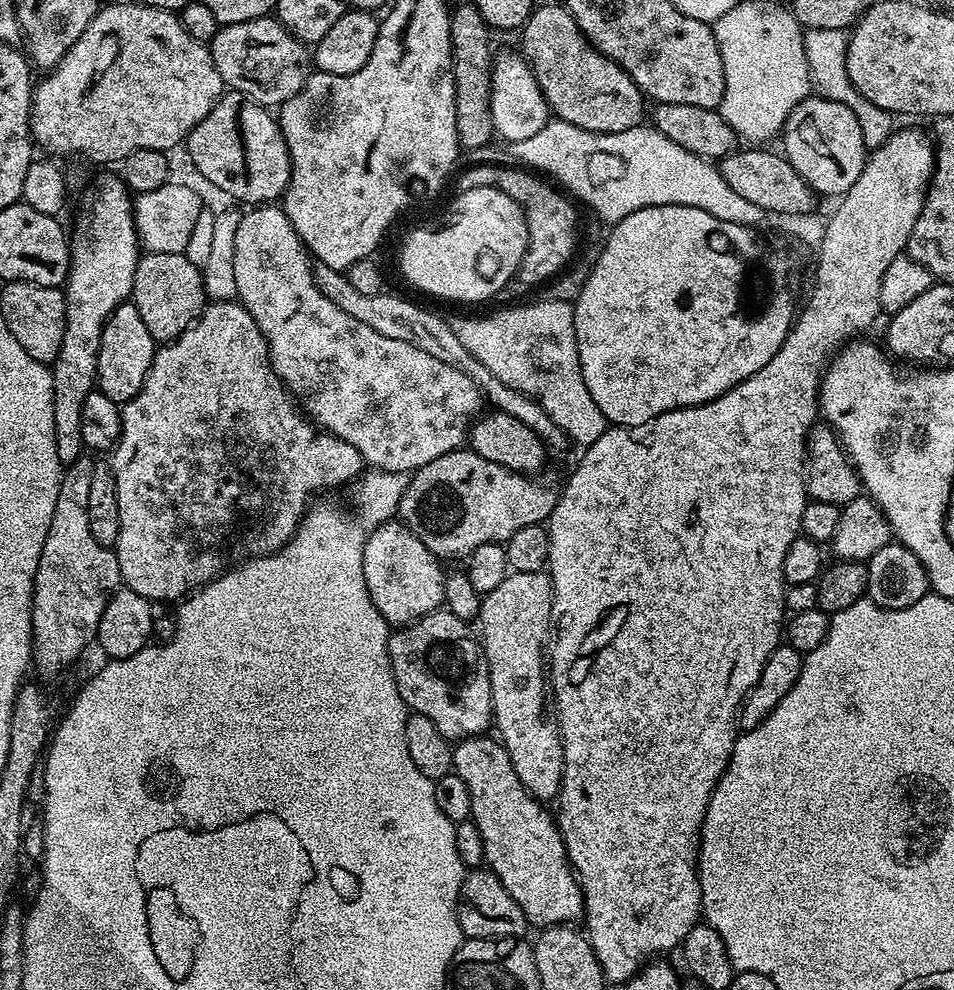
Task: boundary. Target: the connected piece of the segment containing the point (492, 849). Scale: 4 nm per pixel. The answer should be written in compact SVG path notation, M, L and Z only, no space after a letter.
M470 736L452 750L452 772L470 790L471 819L476 821L478 834L482 834L487 871L495 874L510 898L522 906L529 925L537 924L540 930L555 924L575 925L584 915L584 895L568 863L559 823L522 786L504 745L490 737Z

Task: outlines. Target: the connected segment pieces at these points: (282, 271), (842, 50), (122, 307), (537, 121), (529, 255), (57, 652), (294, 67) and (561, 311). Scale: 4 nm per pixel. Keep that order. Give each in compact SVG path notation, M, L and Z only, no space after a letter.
M252 206L241 215L238 232L234 234L234 282L239 303L243 304L250 318L258 322L258 330L262 330L268 343L268 357L272 359L272 369L292 393L293 400L300 405L304 415L317 428L327 432L329 436L336 436L342 442L350 442L350 446L358 450L365 465L381 468L387 472L411 474L417 468L426 466L426 462L434 462L434 458L442 458L442 454L457 451L465 443L472 421L481 415L483 408L480 407L485 407L486 404L484 397L480 395L478 386L474 386L472 379L466 373L461 372L456 365L442 362L434 358L434 354L426 354L426 350L418 350L418 346L410 346L410 342L398 342L398 338L386 338L386 334L378 334L378 330L365 326L364 323L358 322L358 318L346 314L342 306L334 306L334 302L330 302L330 298L326 298L326 294L322 294L322 290L317 286L310 253L298 238L294 226L290 226L290 218L286 218L283 207Z
M810 28L804 32L804 66L808 70L807 83L814 87L815 95L842 102L858 120L858 130L862 132L865 149L877 148L892 134L894 130L893 113L874 106L850 82L850 74L846 70L846 50L848 49L848 36L839 28Z
M119 304L104 323L98 362L96 363L96 388L106 398L110 398L118 406L124 405L128 400L133 400L142 390L142 382L146 382L146 374L156 357L158 342L146 330L146 322L142 322L142 314L131 304Z
M519 51L495 53L494 67L491 69L491 88L489 90L489 112L492 115L492 127L497 137L501 136L504 142L531 138L542 130L542 126L550 123L550 109L544 100L542 90L538 86L535 74L528 66L528 61L524 59Z
M476 164L457 178L455 187L462 192L475 188L497 188L524 209L528 245L520 263L518 278L526 286L540 283L543 285L551 281L552 277L559 276L568 267L577 251L576 212L572 209L573 201L559 187L553 186L547 179L523 167L512 167L516 168L499 168L496 164Z
M81 458L63 469L60 485L58 486L58 502L54 502L54 518L50 518L50 530L46 534L46 542L42 546L42 554L38 558L38 570L36 571L34 586L32 587L32 642L30 652L34 657L34 668L37 668L40 672L45 672L48 676L56 676L63 668L70 667L83 654L84 647L88 643L91 645L95 641L98 622L102 622L102 614L106 610L110 598L122 584L120 567L118 566L118 558L116 557L115 551L112 548L102 546L102 542L98 542L98 538L94 538L94 533L90 531L90 514L87 508L90 506L90 474L92 473L92 465L93 461L91 459Z
M272 14L259 16L250 22L223 25L210 41L210 51L225 89L240 92L255 104L262 104L269 110L285 104L294 94L300 92L310 75L309 49L301 40L294 38L290 30L286 30L286 26L282 26Z
M541 298L533 304L517 302L511 306L501 307L500 312L492 312L489 316L451 316L447 317L450 330L458 337L458 342L467 352L498 382L506 382L506 386L512 386L526 396L531 396L542 406L542 410L550 416L550 422L554 422L564 431L565 437L579 446L587 446L609 428L609 422L598 410L598 402L590 398L590 390L586 390L586 382L582 378L582 366L578 358L578 342L574 330L573 305L566 300L549 300Z

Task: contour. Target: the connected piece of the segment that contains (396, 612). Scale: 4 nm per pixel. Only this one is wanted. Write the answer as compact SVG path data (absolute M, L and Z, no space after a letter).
M399 519L387 520L380 524L373 532L369 532L368 541L364 543L362 554L362 574L366 574L366 590L370 590L370 598L374 606L378 606L378 614L390 626L407 626L416 620L421 620L426 614L437 611L444 604L444 577L445 569L441 561L406 525L401 524Z

